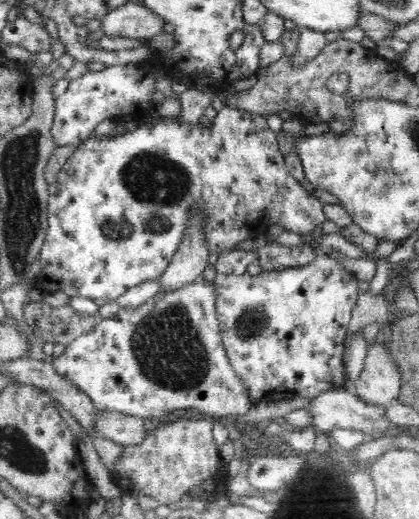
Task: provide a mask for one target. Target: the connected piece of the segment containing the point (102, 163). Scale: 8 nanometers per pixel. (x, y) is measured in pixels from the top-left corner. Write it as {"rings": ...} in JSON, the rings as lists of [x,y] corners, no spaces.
{"rings":[[[227,105],[219,110],[210,125],[202,122],[193,124],[171,116],[155,116],[150,125],[147,124],[147,119],[138,121],[137,129],[131,132],[120,132],[118,135],[110,132],[105,138],[100,139],[90,136],[86,141],[81,142],[73,156],[67,158],[67,162],[57,174],[56,181],[49,185],[48,191],[48,226],[45,242],[40,250],[41,271],[34,281],[36,286],[49,296],[60,291],[68,297],[82,296],[92,301],[102,299],[117,301],[119,296],[122,296],[128,289],[139,286],[141,283],[160,279],[184,238],[187,223],[190,222],[190,210],[193,207],[203,208],[203,214],[207,215],[207,221],[204,223],[204,238],[207,239],[209,255],[216,254],[217,258],[231,251],[237,251],[236,246],[249,238],[253,240],[261,235],[265,236],[271,226],[279,225],[283,230],[303,236],[311,234],[315,226],[321,225],[321,222],[325,220],[323,206],[312,197],[305,185],[293,178],[288,171],[284,155],[279,151],[276,133],[267,125],[267,119],[253,114],[252,111]]]}

